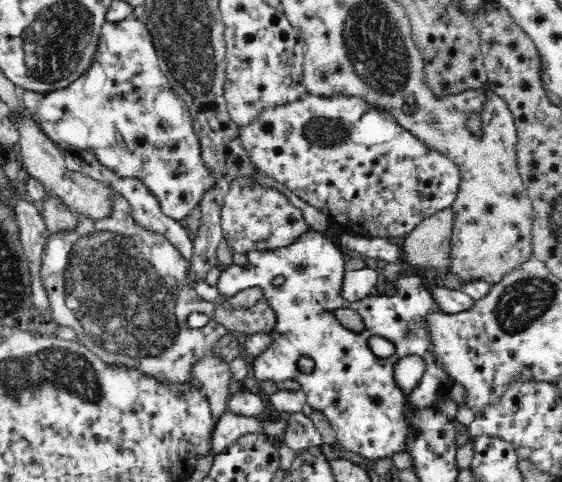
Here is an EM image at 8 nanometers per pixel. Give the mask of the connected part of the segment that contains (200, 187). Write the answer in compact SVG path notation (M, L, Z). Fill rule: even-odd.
M130 16L129 18L123 18L119 21L107 21L103 26L98 52L95 54L94 63L87 70L84 76L81 76L73 84L69 85L65 89L60 89L58 92L53 92L47 95L35 93L29 90L24 91L24 103L26 109L30 110L30 113L34 114L34 117L38 118L38 122L45 129L46 134L56 143L61 143L61 149L64 152L71 152L73 149L83 149L85 151L91 150L93 155L103 164L105 167L112 169L115 174L122 175L123 177L138 177L139 180L147 183L147 187L151 187L155 195L159 197L159 202L161 203L161 208L167 216L172 219L185 221L187 217L191 216L191 213L199 211L202 207L203 201L207 196L215 191L215 188L219 185L218 172L215 169L211 169L209 165L206 164L205 153L203 153L203 146L200 138L198 137L198 132L195 129L194 121L191 115L187 113L187 107L183 105L184 99L175 93L173 85L168 80L166 73L158 64L158 55L156 52L156 47L154 44L154 37L151 35L149 29L146 26L146 20L136 18L135 16ZM117 131L124 137L128 148L122 150L115 140L115 134Z

